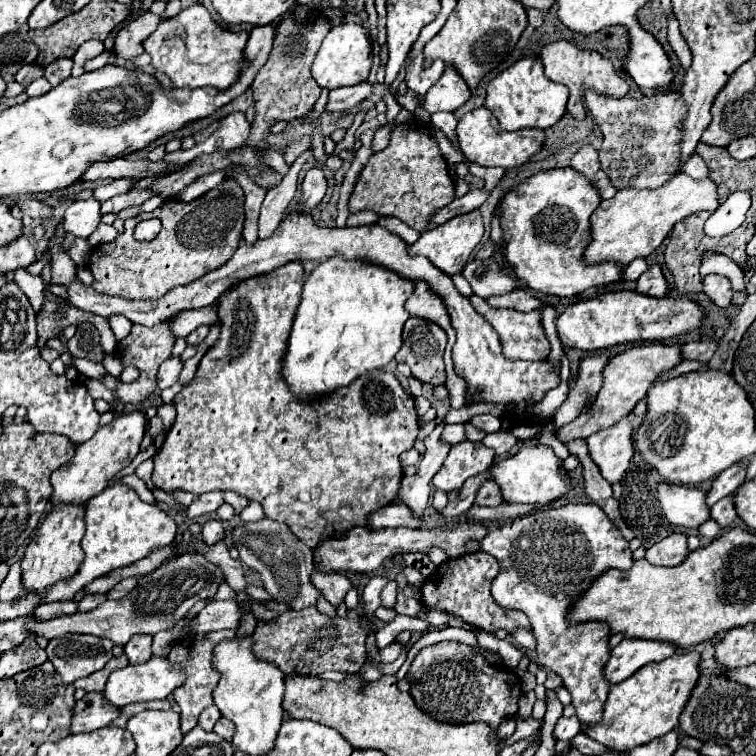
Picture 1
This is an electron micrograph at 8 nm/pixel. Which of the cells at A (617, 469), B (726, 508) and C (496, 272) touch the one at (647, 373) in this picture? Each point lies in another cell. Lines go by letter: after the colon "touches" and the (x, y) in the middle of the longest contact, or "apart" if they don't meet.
A: touches (606, 428)
B: apart
C: apart

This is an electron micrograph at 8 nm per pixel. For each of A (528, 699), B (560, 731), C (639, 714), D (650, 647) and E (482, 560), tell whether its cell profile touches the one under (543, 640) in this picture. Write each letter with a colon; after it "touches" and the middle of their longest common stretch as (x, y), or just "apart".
A: apart
B: touches (579, 720)
C: touches (603, 709)
D: touches (604, 667)
E: touches (491, 592)

